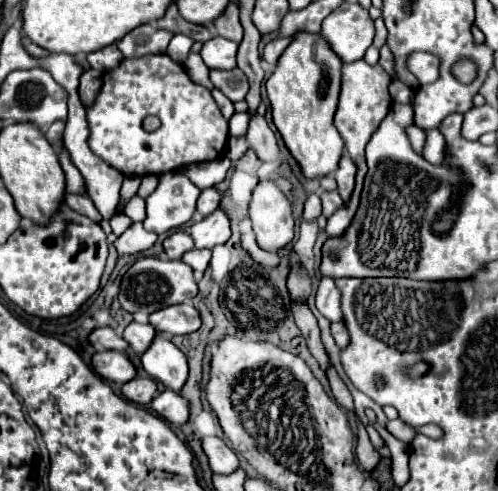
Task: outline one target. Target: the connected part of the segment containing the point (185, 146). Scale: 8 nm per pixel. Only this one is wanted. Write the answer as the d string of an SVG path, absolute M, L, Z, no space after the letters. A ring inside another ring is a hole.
M146 55L140 59L124 59L116 69L102 75L102 89L92 107L86 109L90 125L90 149L102 157L112 167L120 169L124 175L148 175L148 173L168 173L182 165L212 161L222 155L228 139L228 121L222 117L212 93L190 81L184 67L172 61L168 55ZM156 115L160 127L152 133L142 129L142 119Z

